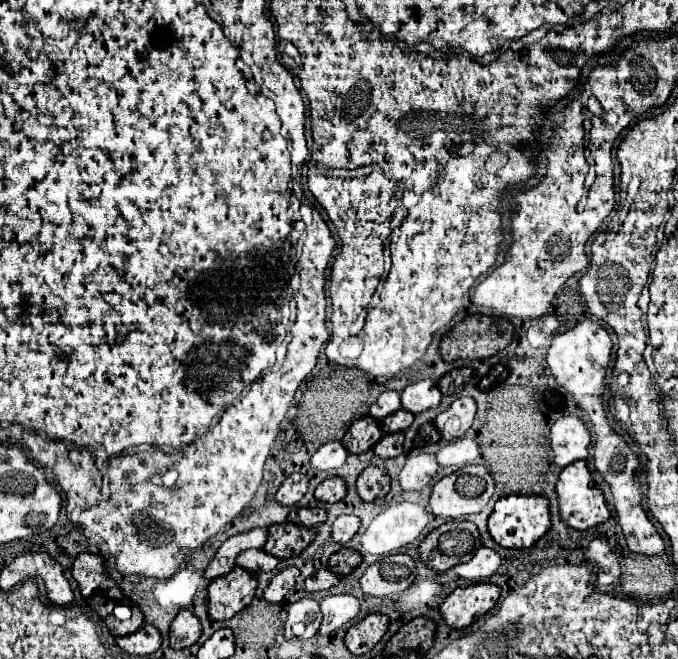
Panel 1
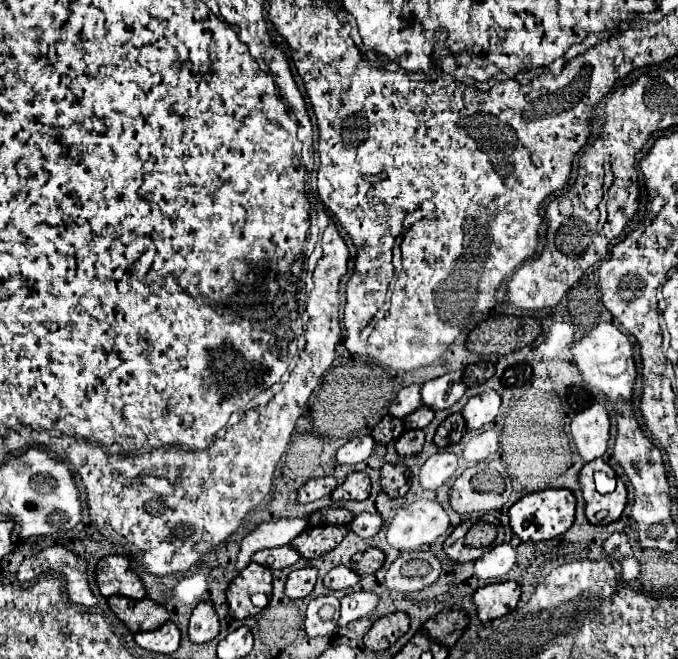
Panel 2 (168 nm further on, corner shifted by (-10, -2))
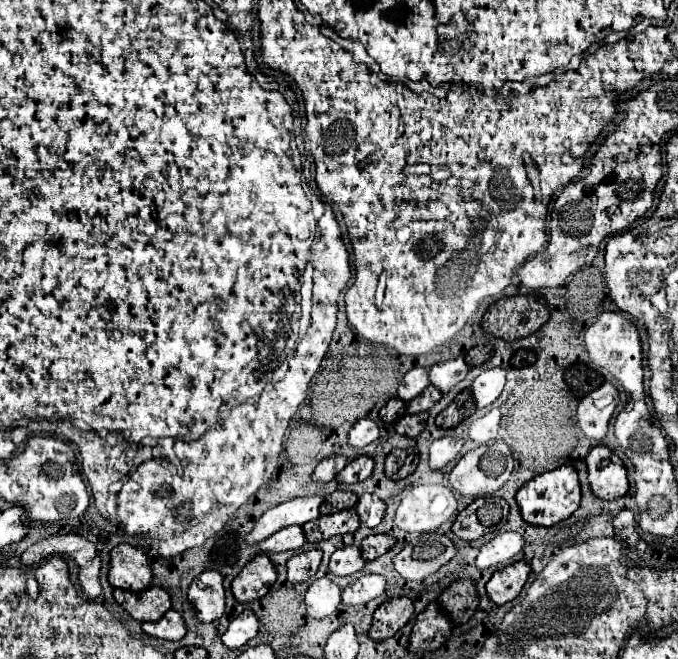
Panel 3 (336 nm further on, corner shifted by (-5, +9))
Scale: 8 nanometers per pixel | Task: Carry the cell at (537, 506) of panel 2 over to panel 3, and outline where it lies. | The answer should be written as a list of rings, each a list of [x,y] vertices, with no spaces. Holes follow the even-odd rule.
[[[564,465],[564,467],[558,467],[554,471],[536,475],[524,487],[518,489],[516,503],[520,507],[522,519],[530,525],[550,527],[562,519],[568,519],[578,509],[578,503],[580,503],[580,483],[578,483],[576,469]]]

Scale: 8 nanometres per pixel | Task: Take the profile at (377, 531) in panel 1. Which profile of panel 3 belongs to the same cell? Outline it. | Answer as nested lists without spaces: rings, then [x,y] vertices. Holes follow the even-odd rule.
[[[418,485],[402,497],[394,525],[408,533],[430,533],[446,523],[456,511],[456,495],[442,485]],[[414,505],[414,507],[402,507]]]

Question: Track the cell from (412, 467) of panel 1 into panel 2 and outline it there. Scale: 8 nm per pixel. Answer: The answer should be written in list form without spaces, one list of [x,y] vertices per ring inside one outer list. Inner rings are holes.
[[[449,452],[433,454],[421,466],[421,474],[419,474],[421,486],[427,488],[427,490],[435,490],[435,488],[443,486],[453,476],[453,472],[457,468],[457,462],[459,462],[459,458],[455,454],[449,454]]]

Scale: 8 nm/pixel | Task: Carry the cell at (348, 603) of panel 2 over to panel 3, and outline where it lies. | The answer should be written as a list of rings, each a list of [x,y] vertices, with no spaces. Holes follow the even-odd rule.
[[[364,575],[342,589],[344,605],[364,605],[384,593],[386,579],[382,575]]]

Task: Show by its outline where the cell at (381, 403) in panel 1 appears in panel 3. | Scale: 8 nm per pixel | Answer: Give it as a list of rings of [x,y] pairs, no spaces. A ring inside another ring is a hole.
[[[414,367],[414,369],[410,369],[406,375],[404,375],[404,379],[402,379],[402,383],[400,383],[400,387],[398,387],[398,397],[402,399],[402,401],[412,401],[414,397],[418,397],[422,391],[424,391],[424,387],[430,383],[428,381],[428,377],[426,377],[426,373],[428,373],[428,369],[424,369],[424,367]]]

